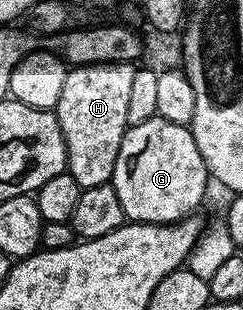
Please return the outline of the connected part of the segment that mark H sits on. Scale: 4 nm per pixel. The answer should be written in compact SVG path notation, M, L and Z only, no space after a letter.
M98 63L88 67L71 67L68 70L61 97L53 110L61 125L61 133L65 137L66 174L71 175L79 187L96 187L111 181L113 165L117 165L117 149L121 149L121 141L129 126L129 93L133 86L135 71L136 68L129 63Z

